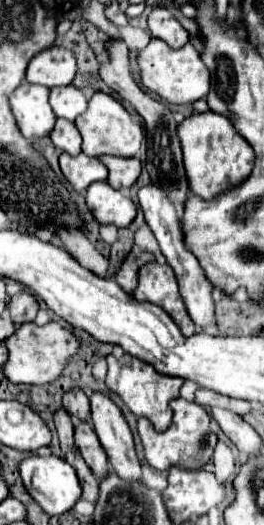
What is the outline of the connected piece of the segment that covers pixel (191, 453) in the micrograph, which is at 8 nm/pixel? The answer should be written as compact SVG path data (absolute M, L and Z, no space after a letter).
M174 399L170 403L172 411L174 411L174 421L172 425L164 431L158 433L154 431L152 423L146 417L138 419L138 433L140 439L144 443L144 455L150 467L158 469L158 471L166 471L170 467L182 467L182 469L200 469L204 467L214 451L214 435L210 431L210 415L208 411L192 401L186 399Z

